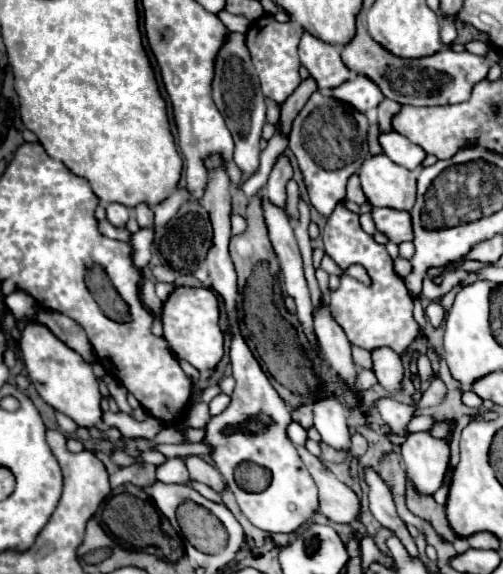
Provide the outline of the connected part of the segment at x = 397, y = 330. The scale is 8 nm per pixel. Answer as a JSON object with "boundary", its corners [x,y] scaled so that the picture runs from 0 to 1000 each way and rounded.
{"boundary":[[[682,352],[650,380],[638,415],[650,446],[658,446],[678,467],[718,460],[738,484],[738,495],[730,498],[698,481],[678,481],[678,498],[654,516],[654,537],[674,568],[686,575],[694,596],[730,610],[773,603],[789,617],[801,617],[837,578],[837,571],[821,554],[821,519],[809,509],[801,484],[785,477],[781,453],[765,429],[750,425],[746,415],[718,397],[714,373],[690,366]]]}

